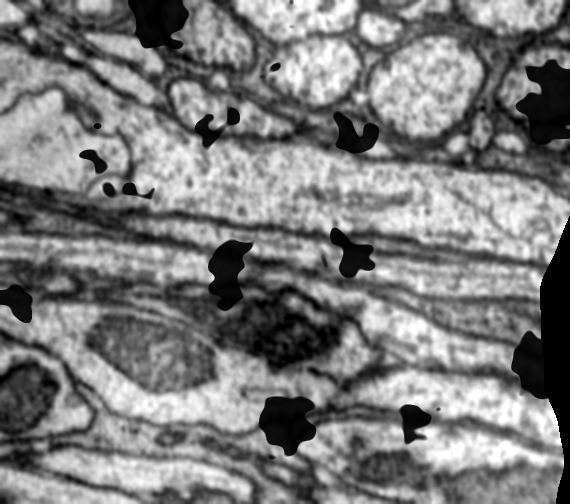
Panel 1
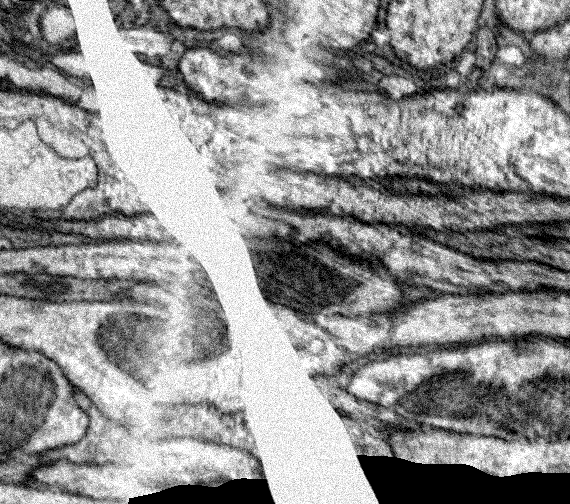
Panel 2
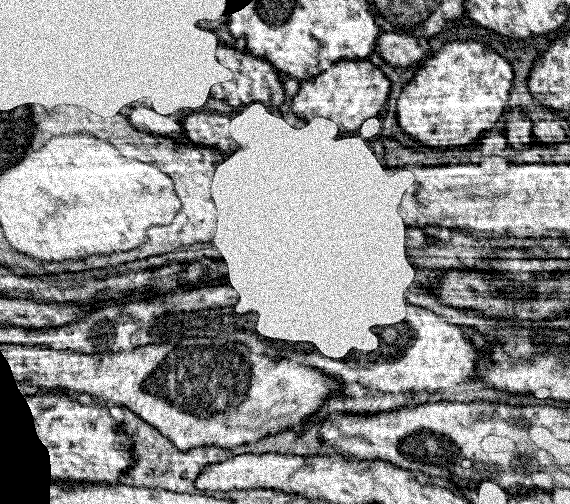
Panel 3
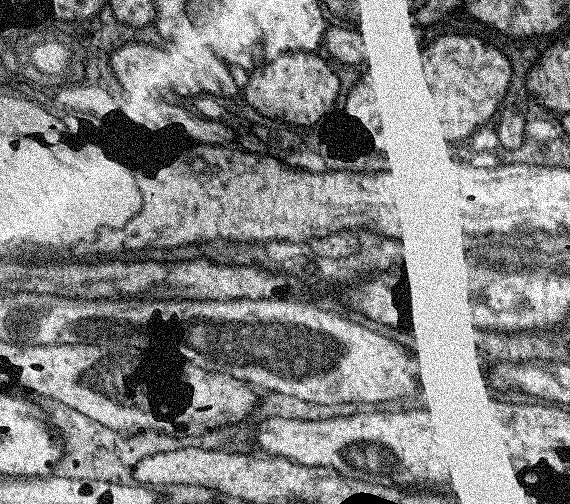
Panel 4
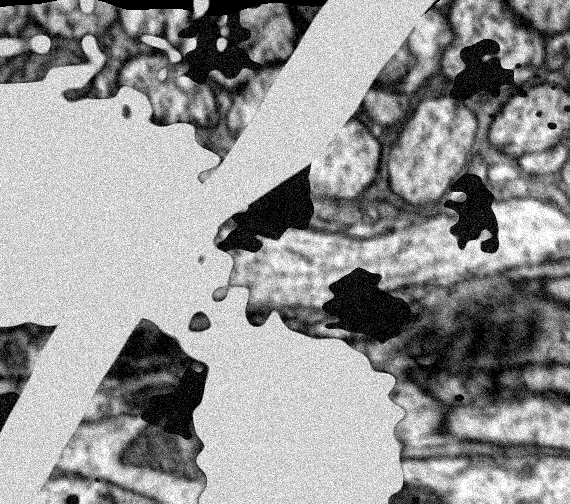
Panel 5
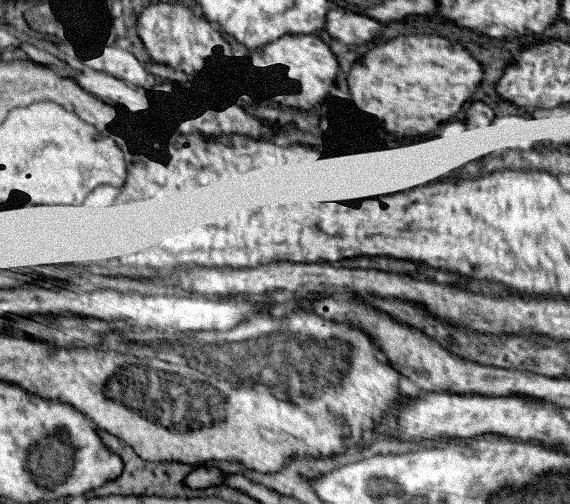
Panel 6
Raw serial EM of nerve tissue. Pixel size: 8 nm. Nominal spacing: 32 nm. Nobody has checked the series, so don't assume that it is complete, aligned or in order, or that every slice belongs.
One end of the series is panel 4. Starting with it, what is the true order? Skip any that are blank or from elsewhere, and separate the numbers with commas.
4, 3, 5, 6, 1, 2

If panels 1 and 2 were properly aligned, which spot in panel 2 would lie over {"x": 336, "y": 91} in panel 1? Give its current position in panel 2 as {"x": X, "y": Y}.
{"x": 358, "y": 34}

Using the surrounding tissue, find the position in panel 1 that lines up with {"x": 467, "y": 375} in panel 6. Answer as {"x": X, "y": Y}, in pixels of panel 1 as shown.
{"x": 449, "y": 347}

